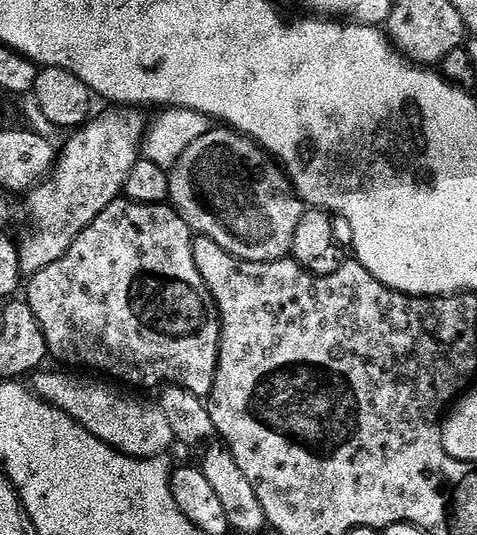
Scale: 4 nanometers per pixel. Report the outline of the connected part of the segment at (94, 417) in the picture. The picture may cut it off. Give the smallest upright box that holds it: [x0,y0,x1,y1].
[32,370,175,460]

